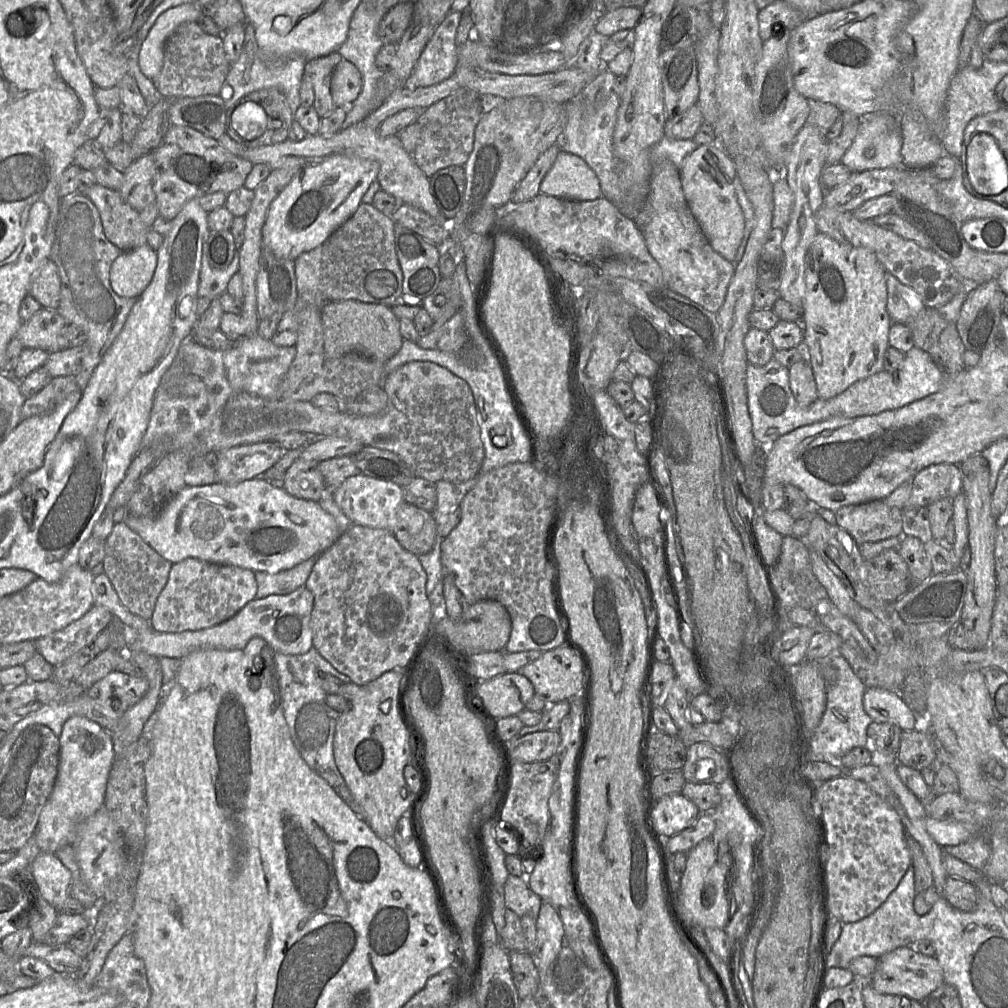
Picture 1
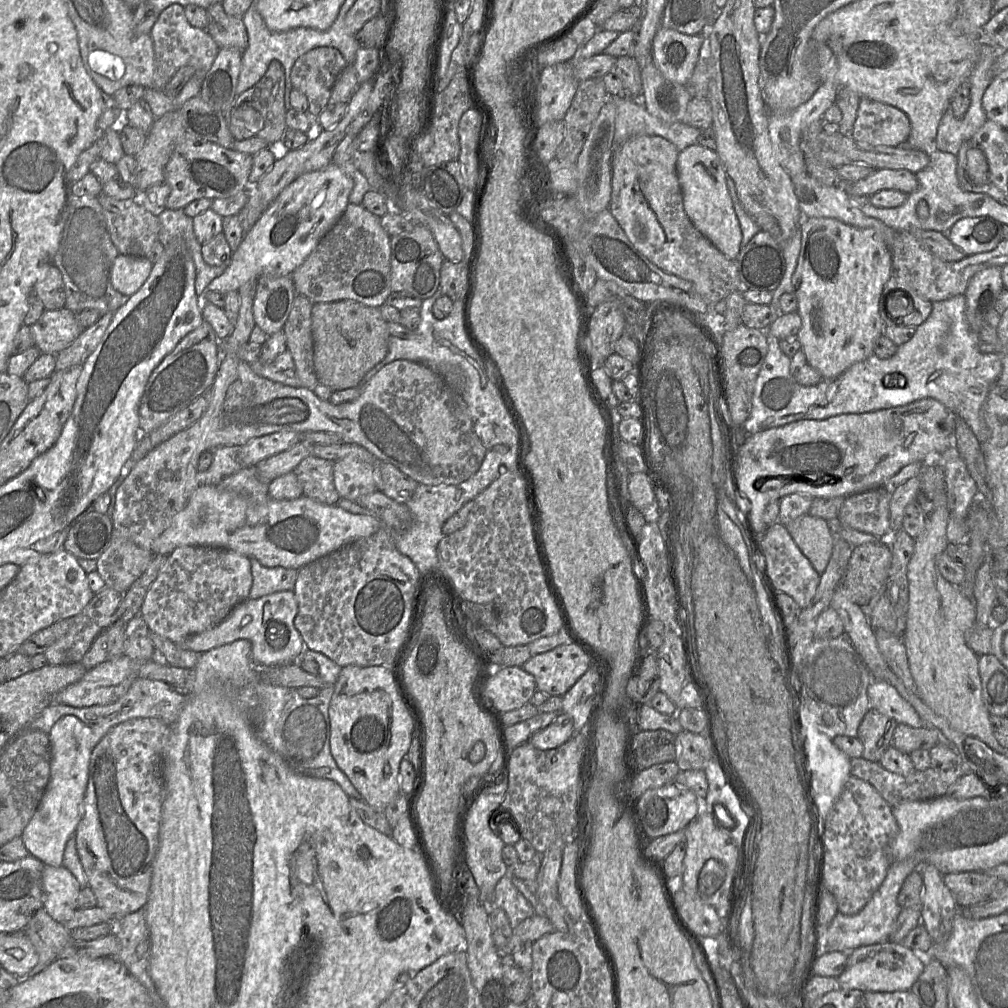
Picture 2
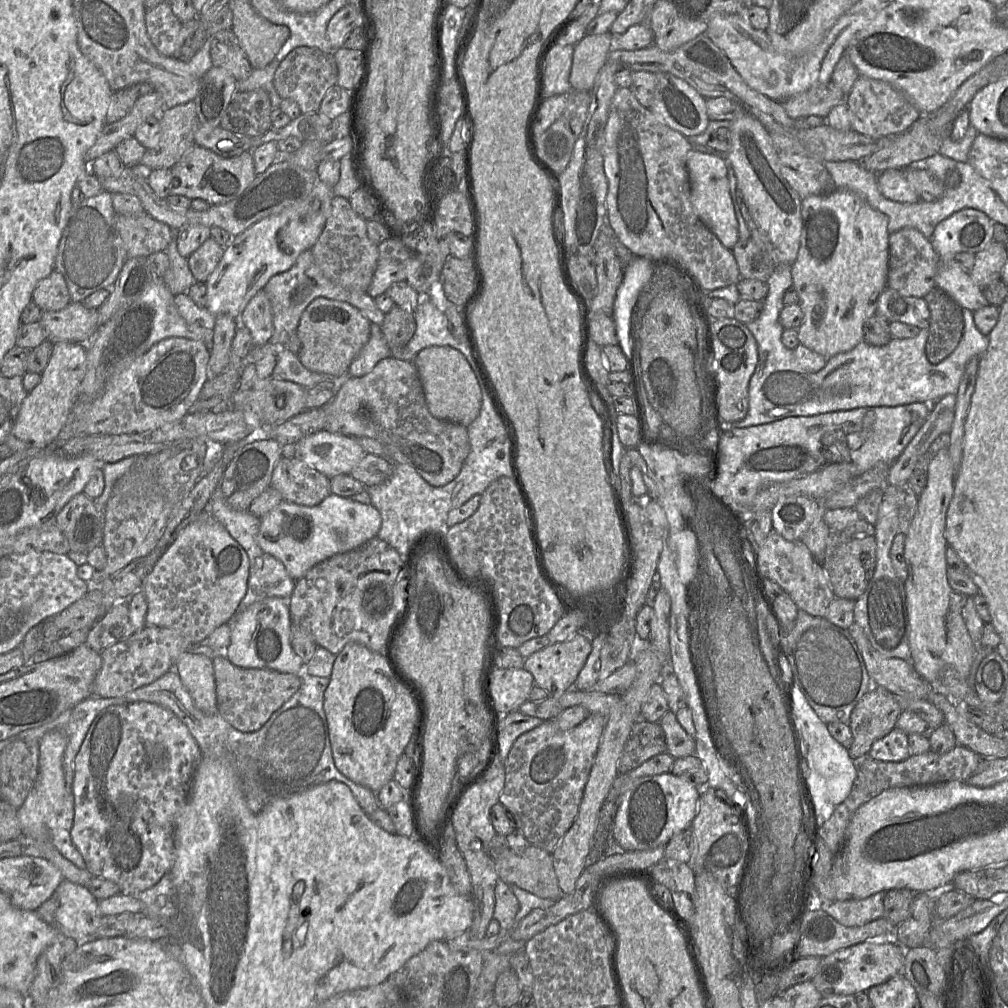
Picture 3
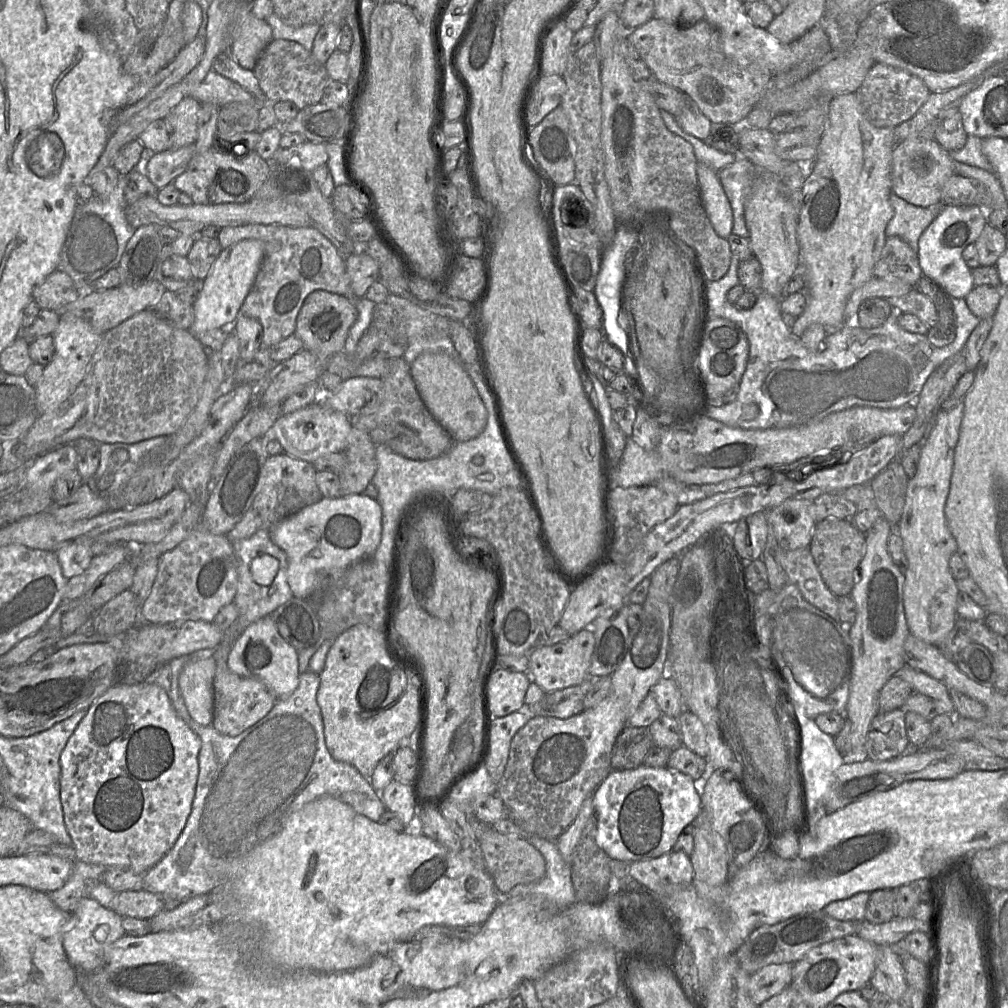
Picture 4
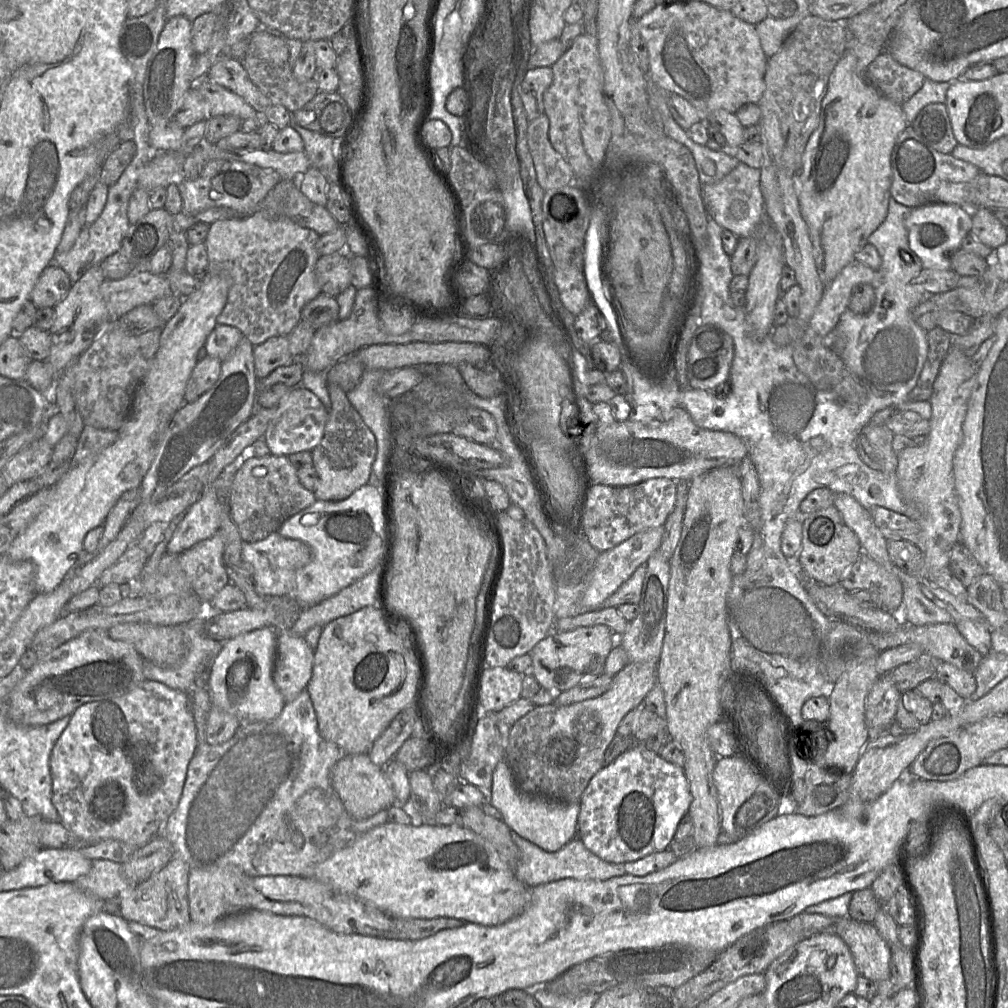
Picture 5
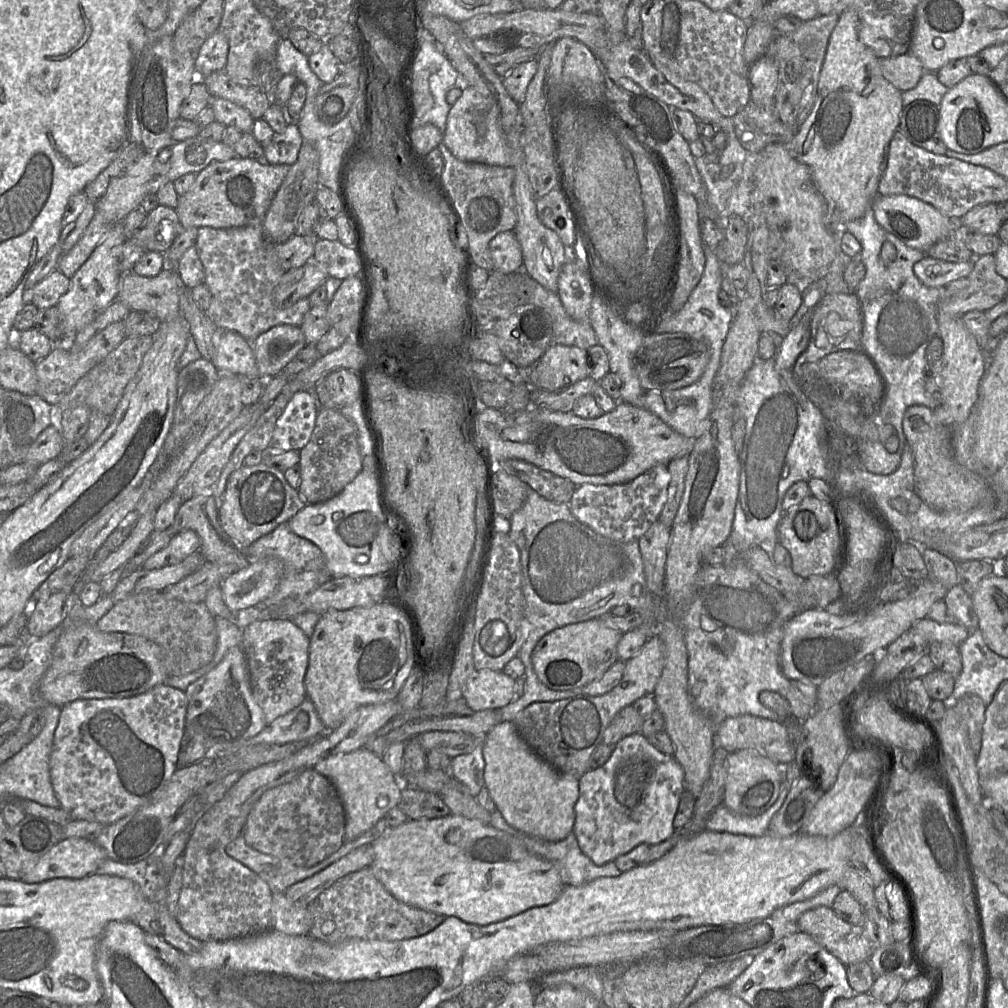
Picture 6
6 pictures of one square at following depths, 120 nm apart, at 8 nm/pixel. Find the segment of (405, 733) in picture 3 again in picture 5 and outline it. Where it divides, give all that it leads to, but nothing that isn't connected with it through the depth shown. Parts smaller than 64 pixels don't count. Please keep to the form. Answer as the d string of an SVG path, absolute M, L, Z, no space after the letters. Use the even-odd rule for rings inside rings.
M376 606L364 607L324 626L313 655L312 676L306 689L316 713L319 733L326 741L340 748L344 754L368 753L375 740L400 711L413 703L417 712L419 683L417 660L400 628L390 628Z

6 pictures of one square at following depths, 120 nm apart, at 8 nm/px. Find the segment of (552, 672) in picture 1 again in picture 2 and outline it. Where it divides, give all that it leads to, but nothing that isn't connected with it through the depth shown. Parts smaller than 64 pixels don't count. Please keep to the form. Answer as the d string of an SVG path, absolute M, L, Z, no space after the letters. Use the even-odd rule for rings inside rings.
M568 641L548 652L532 655L523 665L523 669L535 678L537 690L561 697L589 668L588 656Z

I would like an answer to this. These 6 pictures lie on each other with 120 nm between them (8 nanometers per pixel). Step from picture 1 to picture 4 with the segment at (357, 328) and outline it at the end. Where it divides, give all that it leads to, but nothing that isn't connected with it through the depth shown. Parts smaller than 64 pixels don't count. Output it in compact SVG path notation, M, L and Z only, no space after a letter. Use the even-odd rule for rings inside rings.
M316 290L308 295L299 311L295 334L302 340L303 349L318 356L331 357L343 351L349 331L357 317L354 300L325 290Z

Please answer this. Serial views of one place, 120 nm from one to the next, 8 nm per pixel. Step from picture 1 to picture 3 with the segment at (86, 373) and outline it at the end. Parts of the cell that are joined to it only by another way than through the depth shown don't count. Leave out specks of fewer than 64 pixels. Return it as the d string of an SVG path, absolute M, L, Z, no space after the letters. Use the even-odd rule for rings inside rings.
M106 190L72 205L54 263L54 269L65 278L71 302L83 303L89 295L101 289L111 292L127 259L123 242L115 229L115 216L112 194Z

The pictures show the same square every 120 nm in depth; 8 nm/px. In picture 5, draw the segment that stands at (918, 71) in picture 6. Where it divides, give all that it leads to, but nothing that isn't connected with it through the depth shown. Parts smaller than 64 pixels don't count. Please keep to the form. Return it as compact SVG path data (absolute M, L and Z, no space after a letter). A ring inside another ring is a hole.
M885 51L869 65L866 78L885 98L900 106L926 79L922 73L900 64Z

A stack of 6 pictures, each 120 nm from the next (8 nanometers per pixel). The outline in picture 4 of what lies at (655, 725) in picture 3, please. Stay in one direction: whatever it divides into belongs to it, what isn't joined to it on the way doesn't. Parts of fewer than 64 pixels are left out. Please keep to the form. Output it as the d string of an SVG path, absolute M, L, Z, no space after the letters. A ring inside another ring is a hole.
M625 726L612 749L612 770L629 770L640 766L654 745L648 727Z

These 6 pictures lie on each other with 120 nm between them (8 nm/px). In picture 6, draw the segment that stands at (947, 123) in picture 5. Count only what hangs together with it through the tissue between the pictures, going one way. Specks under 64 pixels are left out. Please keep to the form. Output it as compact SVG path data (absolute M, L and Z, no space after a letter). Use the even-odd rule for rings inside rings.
M916 100L903 106L898 131L901 131L913 144L936 155L945 155L948 148L938 132L939 106Z

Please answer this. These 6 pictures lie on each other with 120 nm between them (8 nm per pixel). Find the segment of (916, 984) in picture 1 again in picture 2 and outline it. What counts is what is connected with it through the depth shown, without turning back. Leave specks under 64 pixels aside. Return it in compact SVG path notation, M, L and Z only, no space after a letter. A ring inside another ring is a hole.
M881 942L859 947L848 953L847 965L837 977L841 989L858 989L862 992L894 992L911 990L922 974L928 956L918 954L900 942Z

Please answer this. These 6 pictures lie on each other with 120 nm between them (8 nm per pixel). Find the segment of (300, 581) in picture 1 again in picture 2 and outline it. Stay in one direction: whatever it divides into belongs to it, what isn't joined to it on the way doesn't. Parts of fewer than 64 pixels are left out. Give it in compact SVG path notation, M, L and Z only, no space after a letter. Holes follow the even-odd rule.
M250 557L252 587L248 599L258 599L271 593L293 591L298 570L285 567L266 567Z

